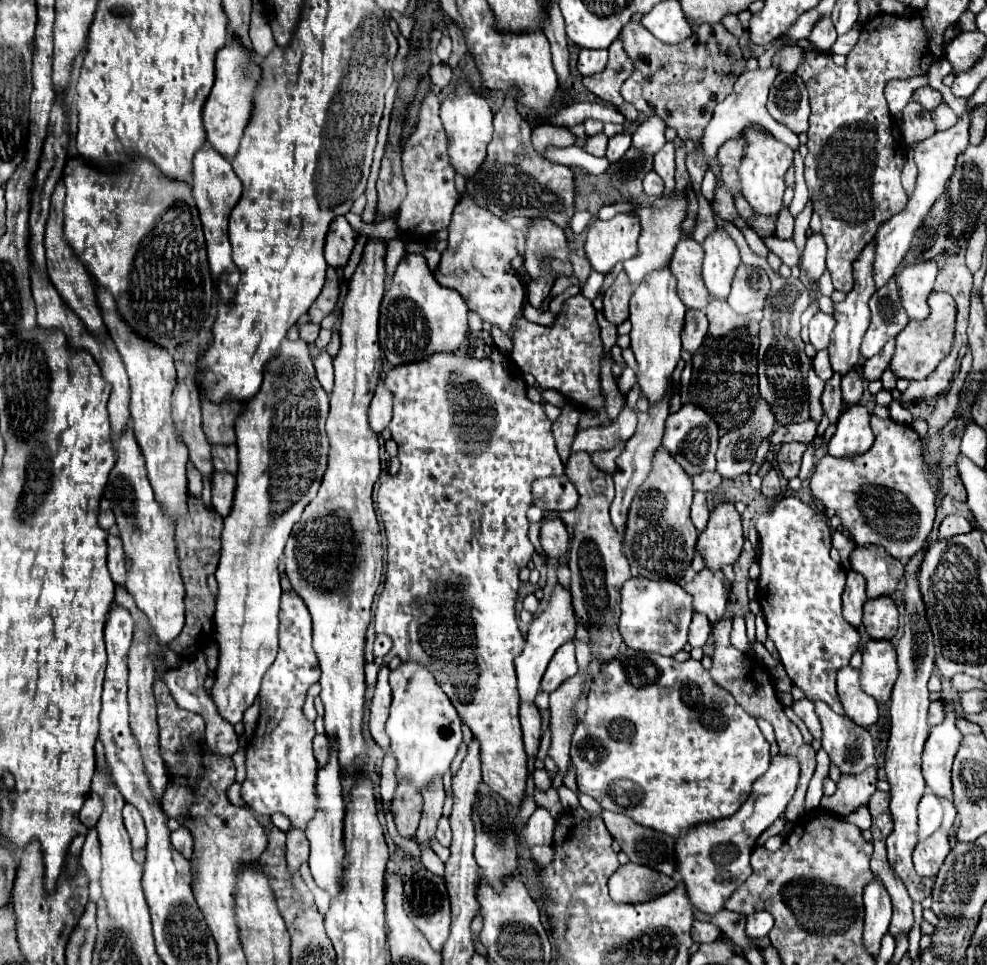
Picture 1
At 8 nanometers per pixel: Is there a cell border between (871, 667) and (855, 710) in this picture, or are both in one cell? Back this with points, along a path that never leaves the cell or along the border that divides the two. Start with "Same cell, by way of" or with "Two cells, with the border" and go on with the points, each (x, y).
Two cells, with the border (859, 670), (861, 674), (860, 682), (864, 692), (873, 696), (877, 703), (879, 703)

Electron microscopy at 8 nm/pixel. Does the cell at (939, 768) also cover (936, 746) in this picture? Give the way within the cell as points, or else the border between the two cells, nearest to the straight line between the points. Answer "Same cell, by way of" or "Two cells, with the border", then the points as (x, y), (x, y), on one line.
Same cell, by way of (934, 759)

